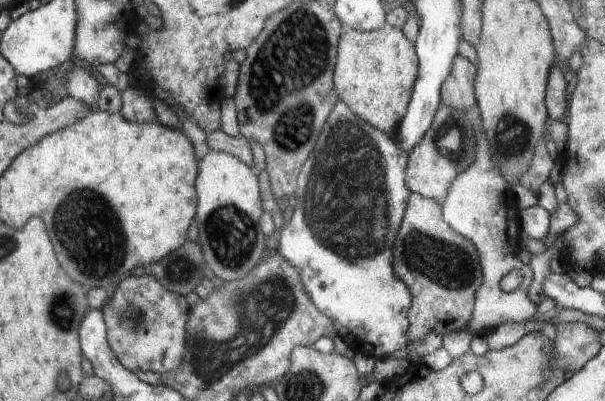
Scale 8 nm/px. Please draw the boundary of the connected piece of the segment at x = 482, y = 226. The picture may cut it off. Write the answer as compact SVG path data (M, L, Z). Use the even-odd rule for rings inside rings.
M476 128L474 136L478 138L478 144L474 150L474 162L466 170L456 174L456 178L448 186L448 194L441 204L441 209L446 224L454 232L468 238L479 254L483 279L474 296L472 320L468 324L468 331L476 336L476 334L488 334L508 320L524 324L534 316L536 307L528 298L526 290L504 292L500 286L500 280L510 270L518 270L523 274L521 286L529 287L532 284L533 273L530 266L523 264L518 258L518 239L508 237L508 232L511 230L508 227L510 206L506 202L514 202L516 196L512 194L511 188L509 190L506 178L498 172L498 168L492 162L490 146L484 140L486 134Z

